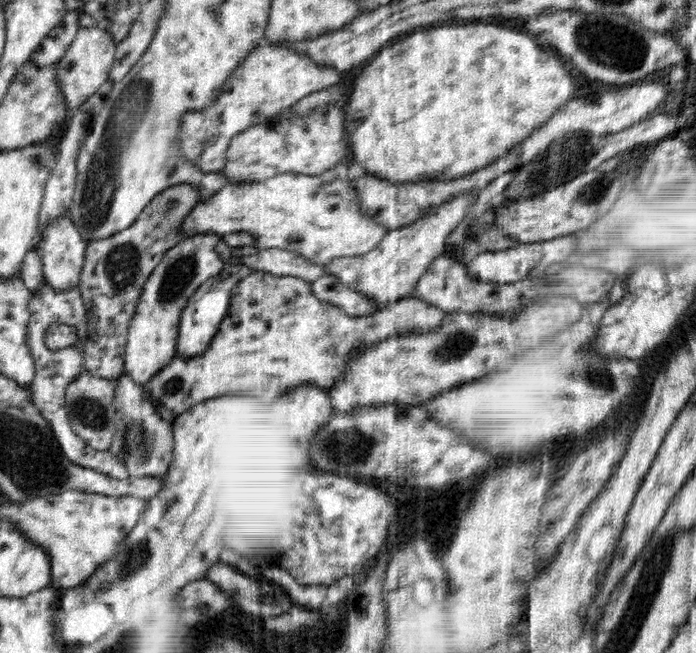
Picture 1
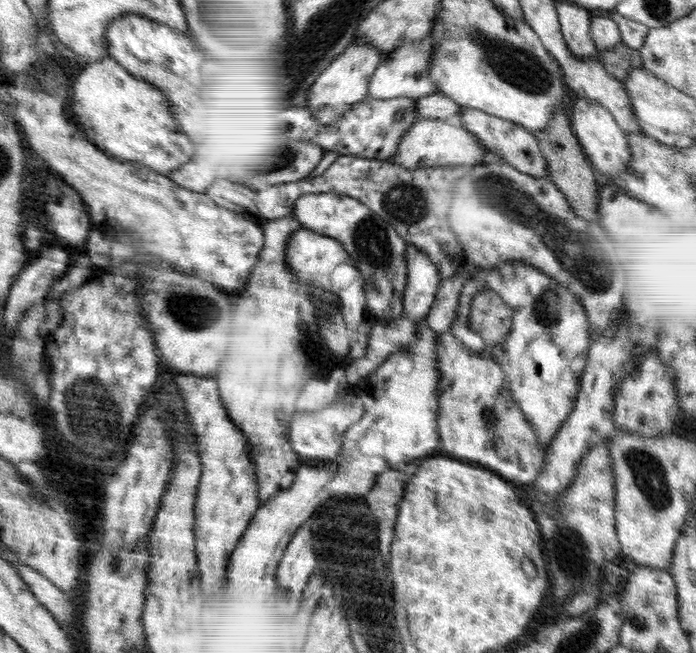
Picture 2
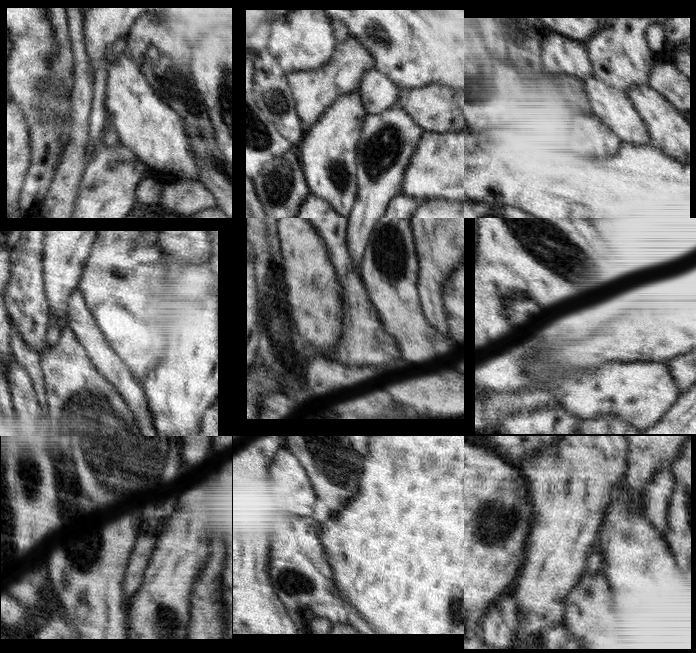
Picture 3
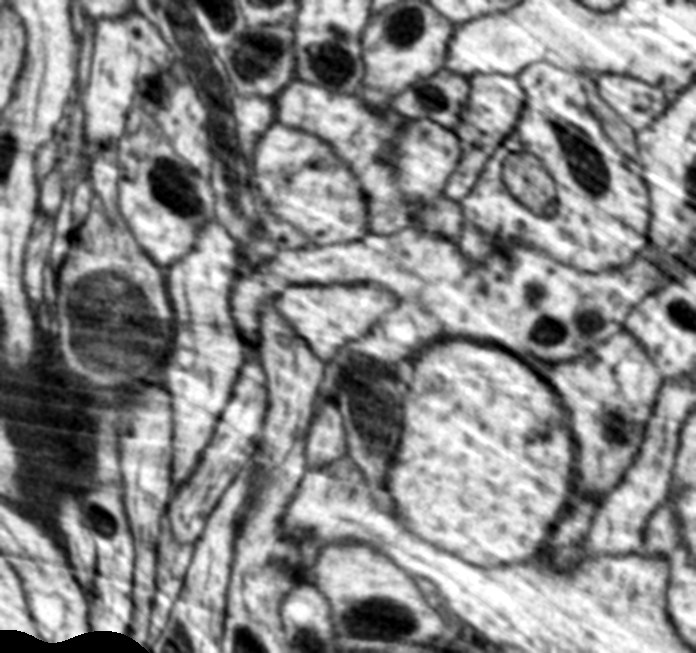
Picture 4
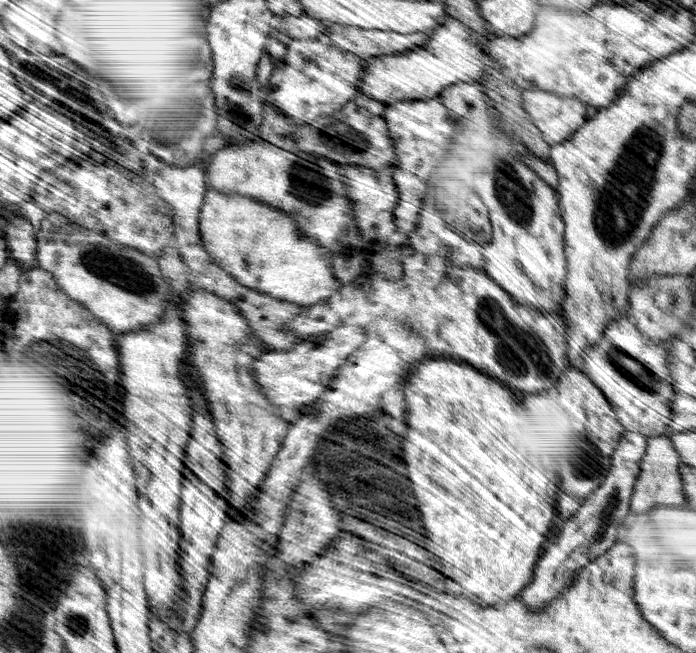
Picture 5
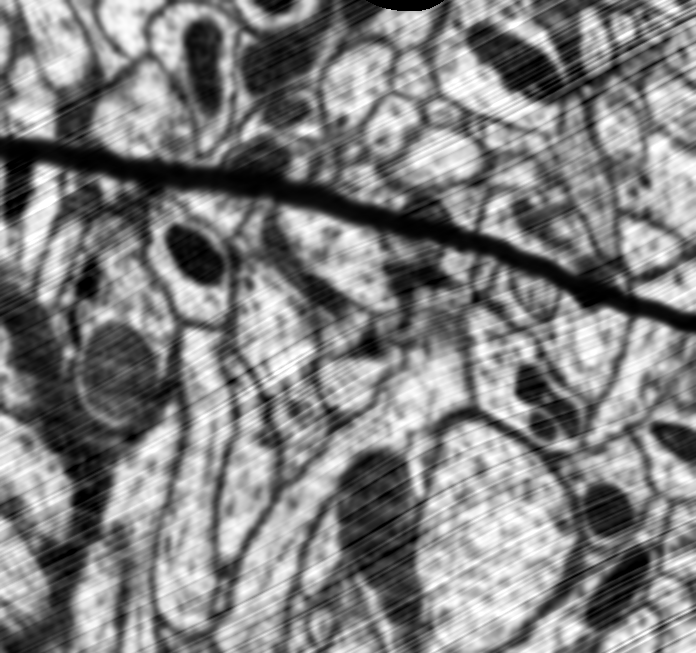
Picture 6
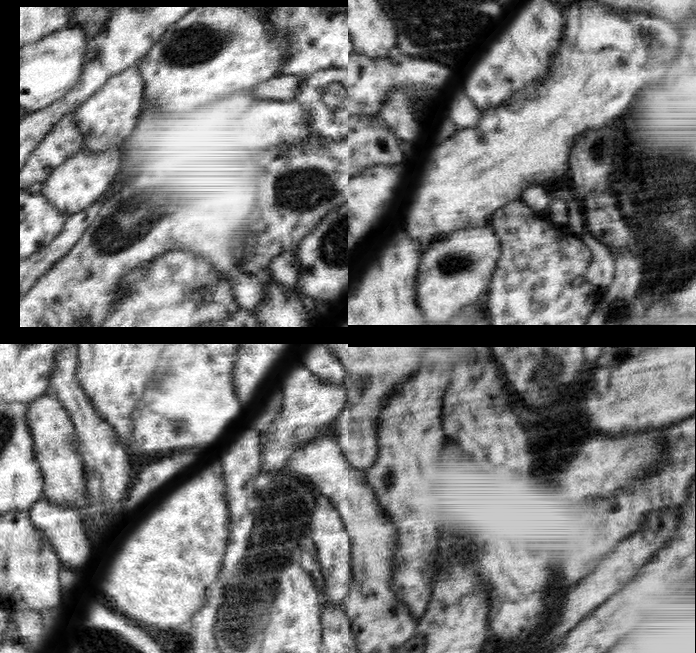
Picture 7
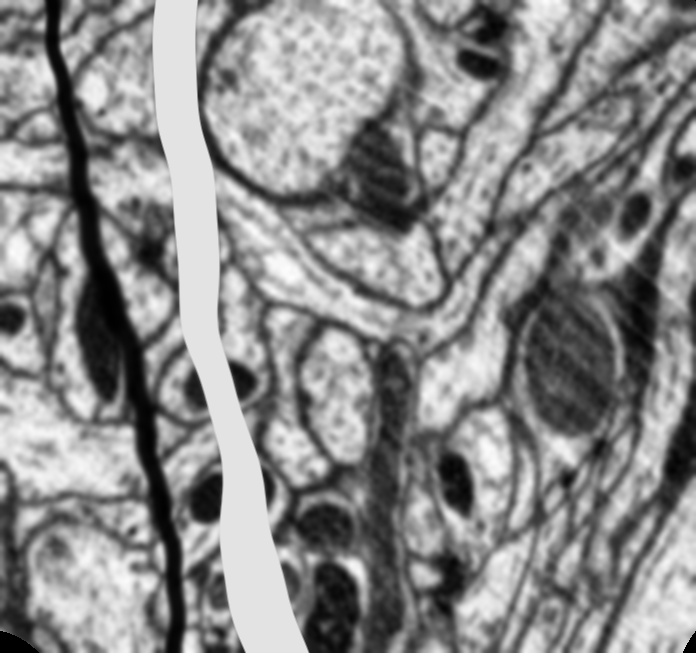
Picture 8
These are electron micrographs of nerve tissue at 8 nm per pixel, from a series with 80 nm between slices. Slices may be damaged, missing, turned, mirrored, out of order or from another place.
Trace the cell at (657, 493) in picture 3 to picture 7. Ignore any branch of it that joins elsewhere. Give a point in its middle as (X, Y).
(22, 562)

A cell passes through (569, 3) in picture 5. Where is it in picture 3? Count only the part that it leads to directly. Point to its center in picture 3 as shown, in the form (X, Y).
(614, 108)

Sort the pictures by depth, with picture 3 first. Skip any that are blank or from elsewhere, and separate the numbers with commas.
3, 8, 4, 5, 6, 2, 7, 1

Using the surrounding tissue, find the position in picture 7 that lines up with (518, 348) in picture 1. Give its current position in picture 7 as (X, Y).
(416, 529)

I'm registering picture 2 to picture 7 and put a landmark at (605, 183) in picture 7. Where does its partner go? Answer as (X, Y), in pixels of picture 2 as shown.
(57, 222)

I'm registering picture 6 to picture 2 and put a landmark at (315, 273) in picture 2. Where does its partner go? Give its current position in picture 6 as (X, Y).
(331, 230)

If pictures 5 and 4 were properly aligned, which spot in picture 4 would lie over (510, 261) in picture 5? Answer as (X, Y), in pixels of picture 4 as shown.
(577, 236)

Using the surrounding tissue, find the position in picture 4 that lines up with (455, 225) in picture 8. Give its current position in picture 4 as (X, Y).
(291, 368)

